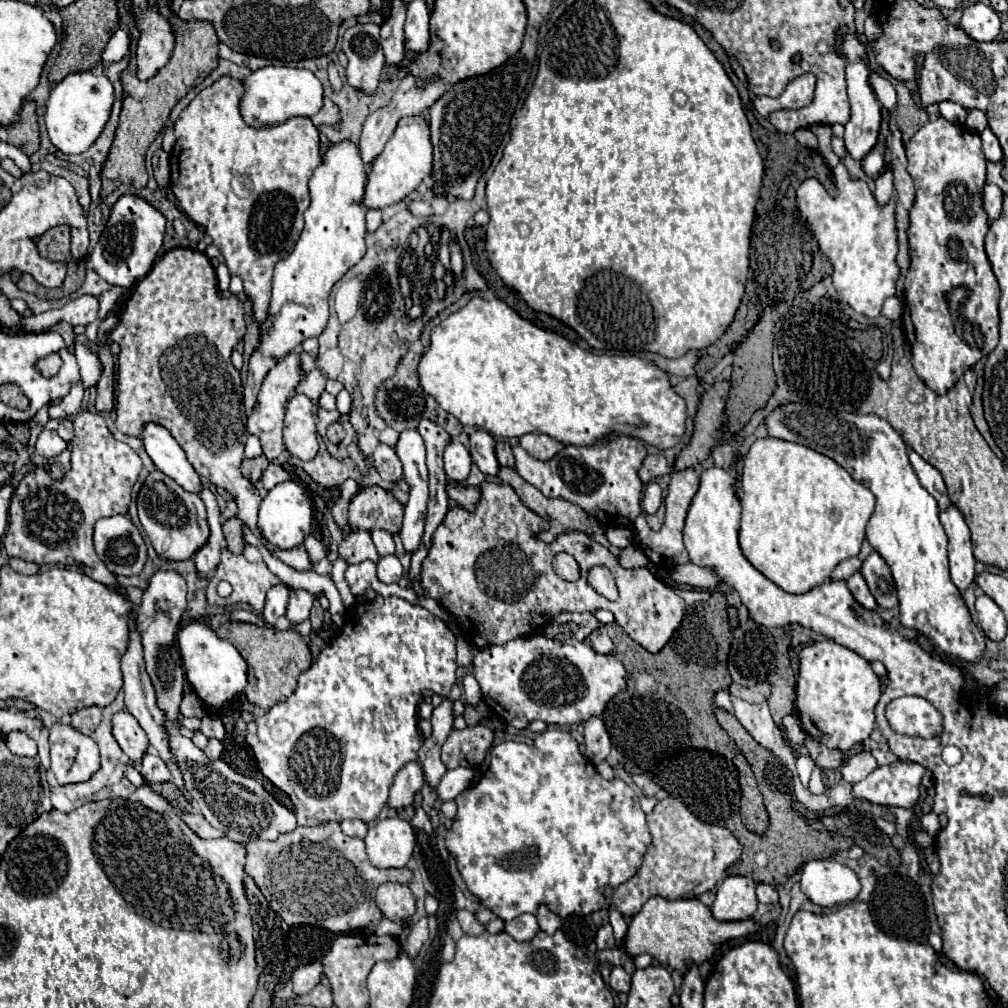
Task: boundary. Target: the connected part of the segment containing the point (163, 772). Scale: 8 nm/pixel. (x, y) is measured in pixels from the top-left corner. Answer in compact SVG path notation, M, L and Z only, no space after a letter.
M145 754L143 756L141 774L151 784L163 784L163 782L171 780L171 772L169 772L167 764L159 756L155 756L155 754Z

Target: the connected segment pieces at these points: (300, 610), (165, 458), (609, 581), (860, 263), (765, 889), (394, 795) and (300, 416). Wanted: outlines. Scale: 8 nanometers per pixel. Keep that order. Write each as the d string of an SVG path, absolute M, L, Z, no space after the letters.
M289 590L289 604L287 604L287 614L285 614L287 620L295 624L307 620L313 600L315 600L315 594L307 590Z
M147 424L143 428L143 442L147 454L163 474L173 478L187 492L199 494L203 490L201 476L191 466L183 448L173 440L167 428L161 428L159 424Z
M601 566L593 568L593 570L589 572L587 580L589 580L589 584L591 584L599 594L603 594L605 598L609 598L609 600L615 600L615 598L617 598L617 586L615 586L615 582L613 582L613 578L611 578L611 572L609 572L607 568L601 568Z
M843 162L832 169L839 194L833 198L815 178L801 182L797 188L797 210L805 218L819 250L833 266L833 286L839 300L851 306L857 314L877 318L883 302L895 296L895 284L901 276L897 266L897 228L895 228L895 200L879 206L865 180L851 178Z
M757 884L757 898L763 904L777 904L777 900L779 900L777 890L769 884Z
M409 762L405 764L391 786L389 792L389 808L405 808L413 802L415 792L421 790L421 786L425 784L425 776L423 776L423 768L419 762Z
M295 394L285 410L283 442L287 450L301 460L311 460L317 454L315 406L305 394Z

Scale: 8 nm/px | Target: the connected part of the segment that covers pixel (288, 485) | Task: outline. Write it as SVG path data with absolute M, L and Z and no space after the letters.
M287 480L277 484L269 494L263 498L261 508L259 508L259 528L263 536L271 542L277 544L279 548L293 548L297 544L303 544L305 534L309 534L311 524L313 524L313 504L311 498L305 494L303 486Z

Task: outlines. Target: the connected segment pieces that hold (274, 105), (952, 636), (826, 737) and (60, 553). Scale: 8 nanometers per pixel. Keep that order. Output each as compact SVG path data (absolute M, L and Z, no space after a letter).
M265 66L251 72L251 76L243 80L243 84L245 84L245 94L241 100L241 114L245 122L255 128L279 124L293 116L311 118L323 106L323 86L319 78L305 68Z
M789 402L789 404L781 404L781 406L773 408L771 414L765 418L765 426L767 426L769 436L773 436L773 438L797 442L797 444L809 446L809 448L833 458L857 482L861 482L875 494L877 506L867 524L867 540L881 554L881 558L889 564L889 568L893 572L897 594L899 594L901 624L925 634L939 652L945 652L945 654L957 656L961 660L969 660L969 662L979 660L985 650L985 636L973 622L961 592L957 592L957 586L949 578L947 536L939 522L939 506L937 506L935 498L919 484L919 478L913 472L909 456L907 456L907 444L903 442L901 434L895 432L887 420L883 420L875 414L859 416L859 414L851 414L851 412L837 412L837 410L799 404L799 402Z
M813 642L799 652L795 704L805 730L829 748L847 752L855 744L869 738L875 728L873 710L881 696L879 686L879 678L871 670L871 664L837 642Z
M81 412L79 416L75 416L73 428L75 428L75 438L71 440L73 444L71 470L61 480L53 480L43 468L35 468L21 480L11 498L9 524L2 538L2 545L9 558L21 558L27 562L35 562L39 566L67 566L67 568L79 566L93 580L119 590L115 576L107 570L107 566L99 560L99 556L93 550L93 526L99 518L127 514L131 502L131 488L143 468L141 458L129 448L129 444L117 442L113 438L105 420L99 414Z

